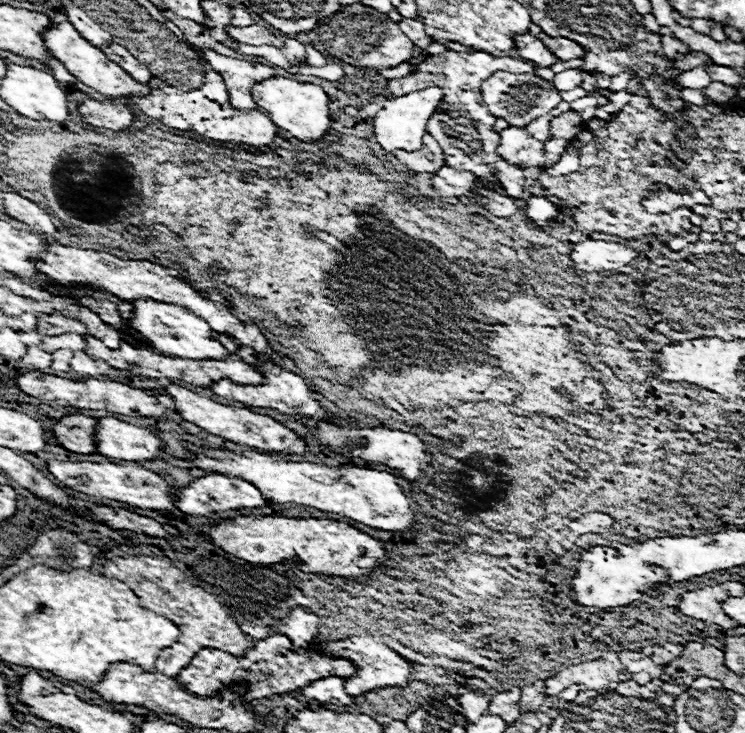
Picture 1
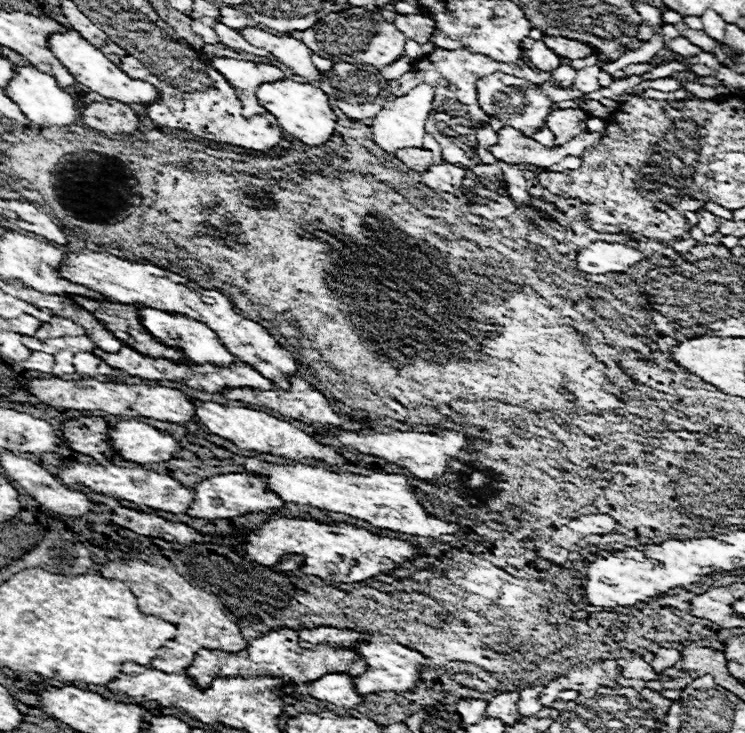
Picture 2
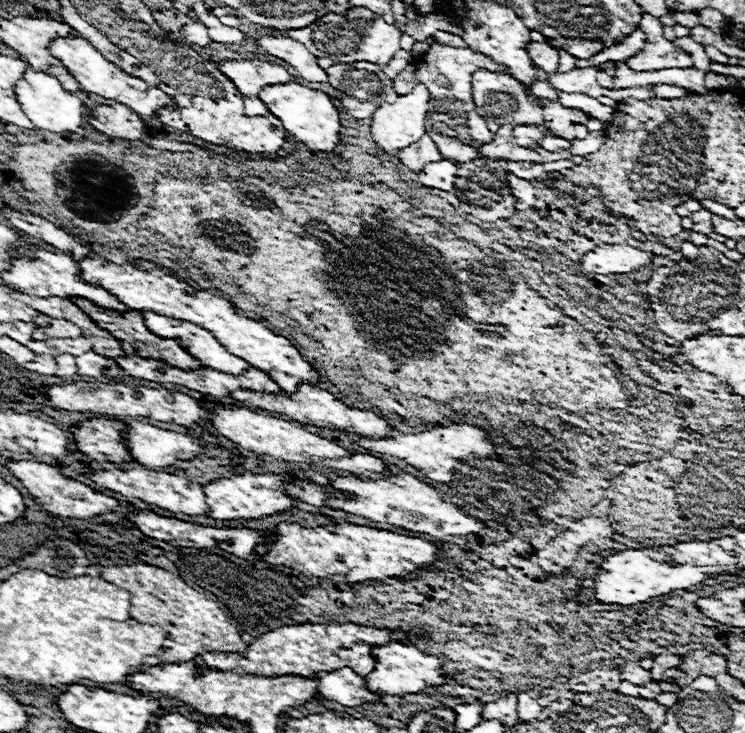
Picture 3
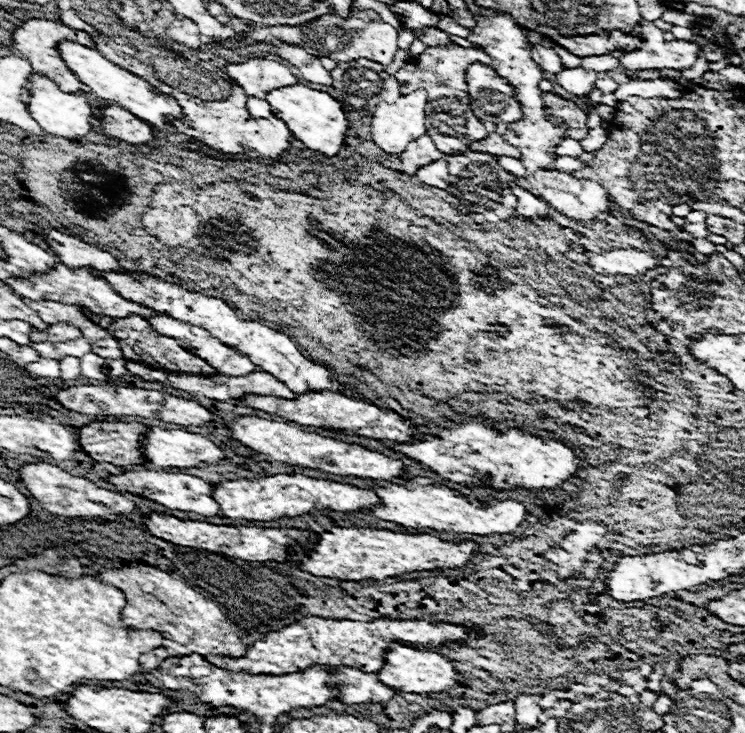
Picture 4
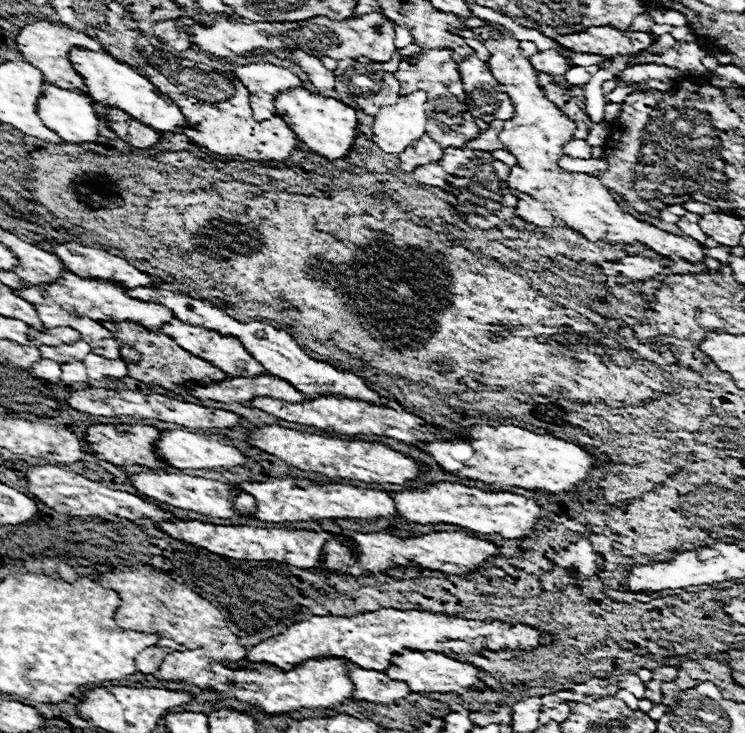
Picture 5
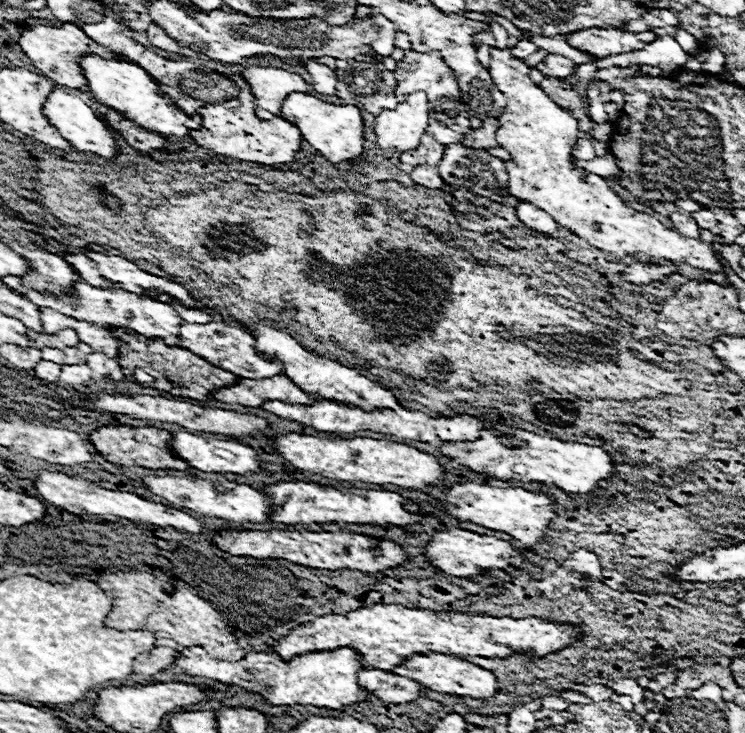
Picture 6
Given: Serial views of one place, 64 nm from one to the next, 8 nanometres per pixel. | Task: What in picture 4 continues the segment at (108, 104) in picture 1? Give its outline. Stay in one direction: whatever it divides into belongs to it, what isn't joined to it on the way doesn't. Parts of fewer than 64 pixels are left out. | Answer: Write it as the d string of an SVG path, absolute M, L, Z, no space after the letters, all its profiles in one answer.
M118 104L102 108L98 120L104 134L116 140L124 140L132 144L142 144L142 142L148 144L154 138L152 128L144 120L136 118L134 114L130 114L126 108L120 108Z

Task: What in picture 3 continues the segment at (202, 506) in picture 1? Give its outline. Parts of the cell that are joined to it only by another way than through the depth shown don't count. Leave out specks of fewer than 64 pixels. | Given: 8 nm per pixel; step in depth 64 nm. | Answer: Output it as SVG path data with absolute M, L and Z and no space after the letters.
M234 474L230 478L220 478L204 484L204 496L210 506L208 514L214 520L238 520L238 518L262 518L270 514L284 512L296 506L296 500L284 496L284 478L276 474Z

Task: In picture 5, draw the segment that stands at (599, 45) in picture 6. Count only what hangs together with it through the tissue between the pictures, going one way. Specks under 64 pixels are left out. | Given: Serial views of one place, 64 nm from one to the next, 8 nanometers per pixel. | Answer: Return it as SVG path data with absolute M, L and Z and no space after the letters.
M590 28L588 32L554 36L558 44L568 50L580 54L600 54L600 56L616 56L616 54L634 54L650 46L650 36L646 32L630 32L616 28Z

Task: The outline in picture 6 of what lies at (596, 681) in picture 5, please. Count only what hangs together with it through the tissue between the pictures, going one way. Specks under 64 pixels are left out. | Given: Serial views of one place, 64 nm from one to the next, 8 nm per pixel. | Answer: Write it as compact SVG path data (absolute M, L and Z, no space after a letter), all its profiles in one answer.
M572 683L572 690L583 693L591 698L595 703L608 700L614 691L607 686L600 684L584 685Z

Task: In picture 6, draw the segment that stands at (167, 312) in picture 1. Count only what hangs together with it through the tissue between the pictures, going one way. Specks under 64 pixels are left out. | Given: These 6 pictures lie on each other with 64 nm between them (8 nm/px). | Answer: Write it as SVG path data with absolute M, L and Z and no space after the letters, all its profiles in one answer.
M182 322L180 324L180 342L182 348L196 352L196 356L204 356L204 360L208 360L210 364L216 364L218 368L224 368L240 378L244 376L274 376L280 372L280 364L264 360L252 346L252 336L240 328L240 326L230 326L224 322L212 322L212 324L188 324Z

